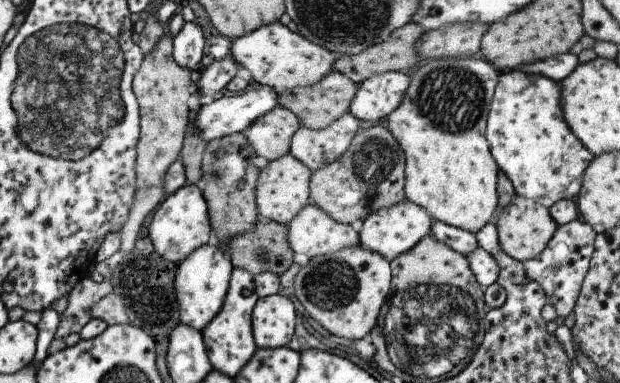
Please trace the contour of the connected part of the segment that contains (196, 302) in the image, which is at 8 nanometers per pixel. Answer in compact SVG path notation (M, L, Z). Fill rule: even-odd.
M207 242L192 250L183 260L178 262L172 287L181 324L186 324L200 332L220 311L233 269L230 260L223 254L220 246L214 242Z

